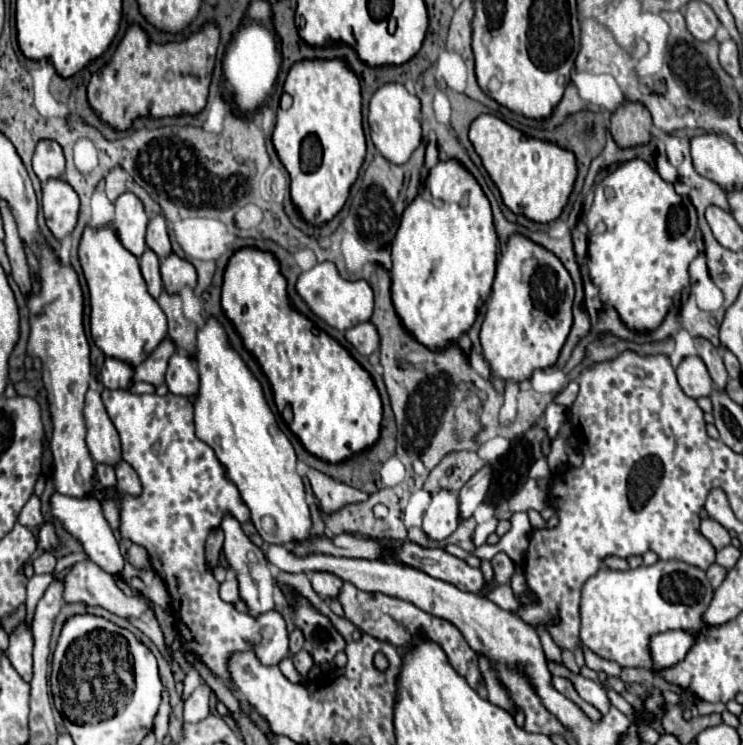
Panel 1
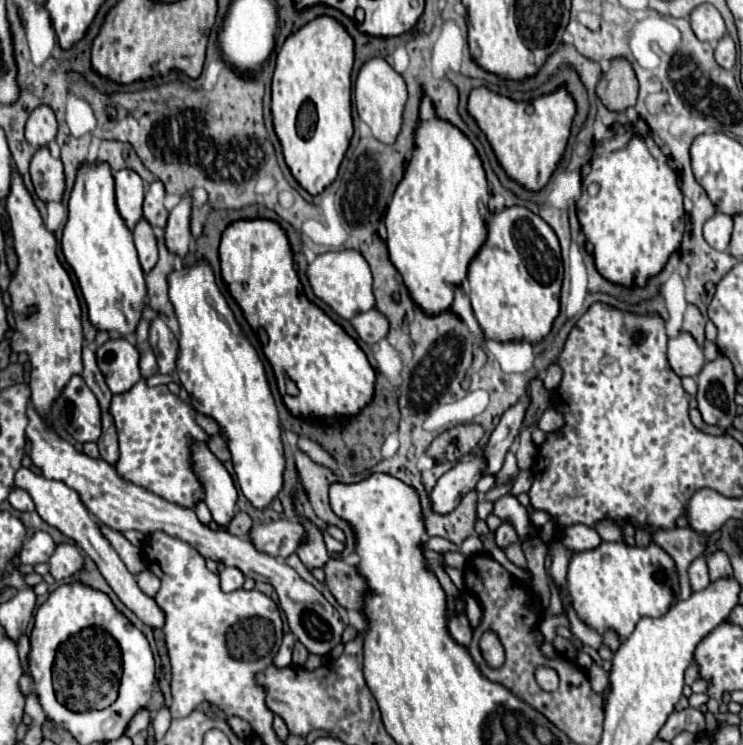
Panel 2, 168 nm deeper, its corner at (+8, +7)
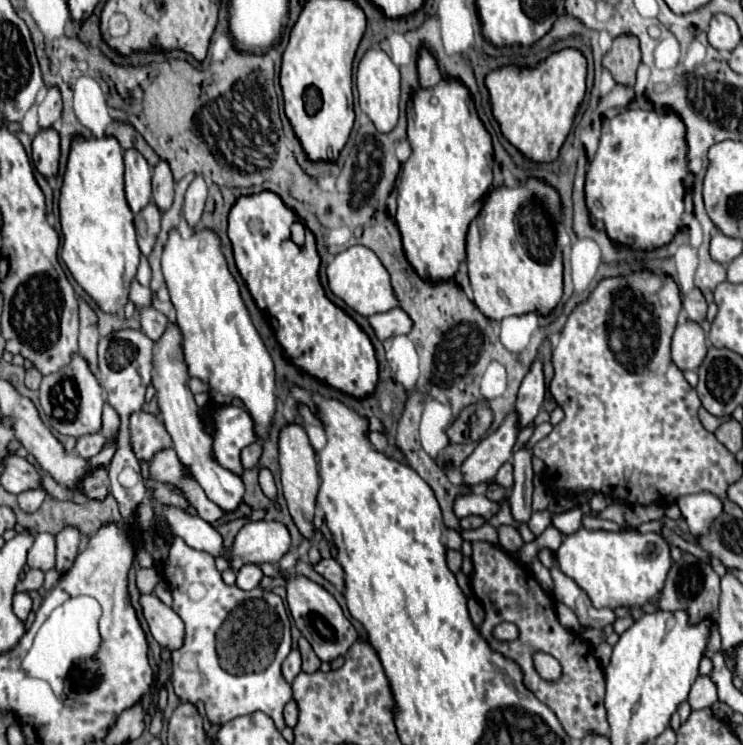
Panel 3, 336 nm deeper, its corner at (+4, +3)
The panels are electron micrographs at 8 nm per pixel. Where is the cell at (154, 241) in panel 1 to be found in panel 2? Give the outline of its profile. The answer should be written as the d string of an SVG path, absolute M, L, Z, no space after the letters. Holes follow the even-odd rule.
M162 181L150 183L144 199L144 219L150 221L150 225L164 227L168 221L168 211L164 207L164 185Z

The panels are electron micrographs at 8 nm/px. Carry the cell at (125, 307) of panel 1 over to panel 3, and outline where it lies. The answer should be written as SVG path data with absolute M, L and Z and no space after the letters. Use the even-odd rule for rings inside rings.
M76 137L72 141L60 195L60 221L64 235L62 259L72 277L94 299L100 311L120 313L128 303L140 249L136 243L134 215L124 197L122 149L114 137Z

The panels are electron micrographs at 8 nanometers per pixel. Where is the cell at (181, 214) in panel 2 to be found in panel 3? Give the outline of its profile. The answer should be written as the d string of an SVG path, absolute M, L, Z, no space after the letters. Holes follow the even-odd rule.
M196 177L192 181L192 185L186 191L186 199L184 199L184 221L188 223L188 227L196 227L196 223L202 217L202 209L204 209L204 201L206 201L206 183L202 177Z

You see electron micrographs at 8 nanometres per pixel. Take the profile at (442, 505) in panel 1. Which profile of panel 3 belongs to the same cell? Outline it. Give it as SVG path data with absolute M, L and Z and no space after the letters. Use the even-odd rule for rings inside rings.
M512 411L500 429L496 429L492 435L482 439L474 453L462 463L462 483L476 487L482 483L490 483L494 479L494 473L510 461L512 447L516 441L518 429L516 429L516 413Z

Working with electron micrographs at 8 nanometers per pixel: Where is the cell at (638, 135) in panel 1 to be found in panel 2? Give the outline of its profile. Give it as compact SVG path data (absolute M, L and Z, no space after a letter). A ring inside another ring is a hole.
M624 57L612 59L608 73L598 81L596 93L612 111L622 111L634 105L638 97L638 79L634 75L632 63Z

